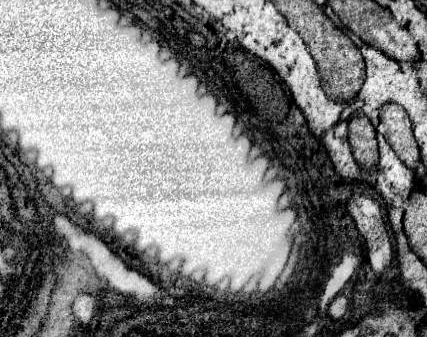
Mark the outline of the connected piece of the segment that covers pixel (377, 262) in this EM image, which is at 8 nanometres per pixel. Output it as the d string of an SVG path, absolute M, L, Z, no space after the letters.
M360 196L356 200L350 200L348 212L366 242L368 262L372 270L380 276L390 268L392 262L392 244L380 214L380 206L372 196Z

